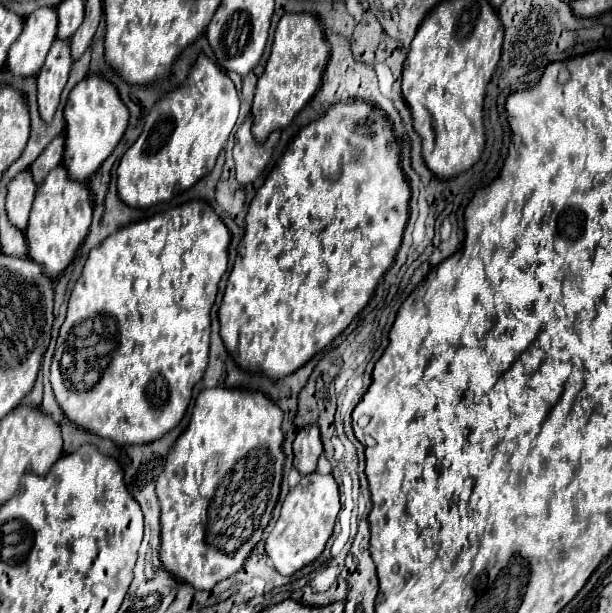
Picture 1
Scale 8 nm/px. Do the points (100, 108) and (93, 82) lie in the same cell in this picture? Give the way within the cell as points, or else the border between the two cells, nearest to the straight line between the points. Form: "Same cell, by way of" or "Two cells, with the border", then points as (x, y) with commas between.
Same cell, by way of (97, 110)

